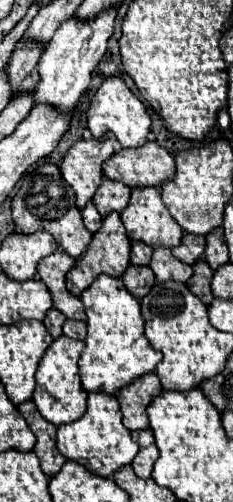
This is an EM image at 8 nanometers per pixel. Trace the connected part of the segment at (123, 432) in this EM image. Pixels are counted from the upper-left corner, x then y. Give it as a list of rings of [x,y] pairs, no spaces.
[[[102,392],[88,394],[88,410],[80,420],[58,428],[56,446],[66,460],[74,460],[74,462],[86,466],[90,472],[104,476],[104,478],[110,478],[118,468],[130,464],[140,450],[138,444],[132,442],[130,430],[122,424],[118,400],[114,396],[106,396]]]

